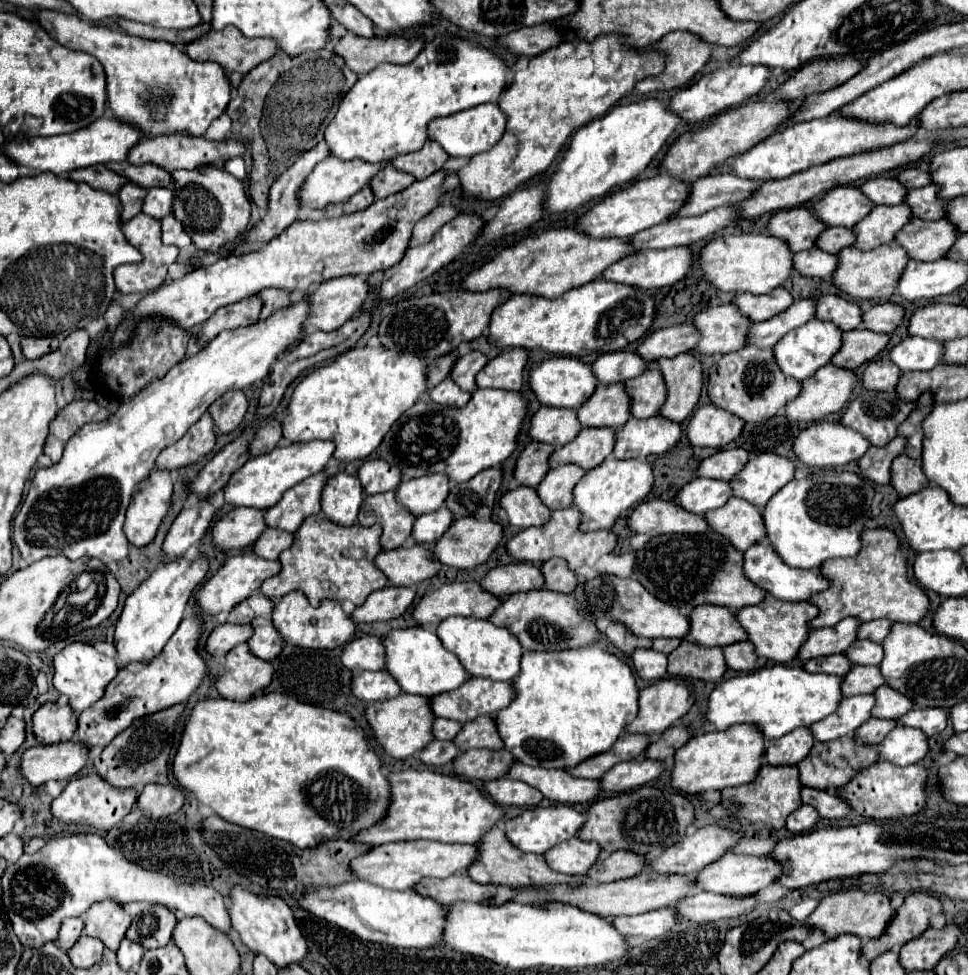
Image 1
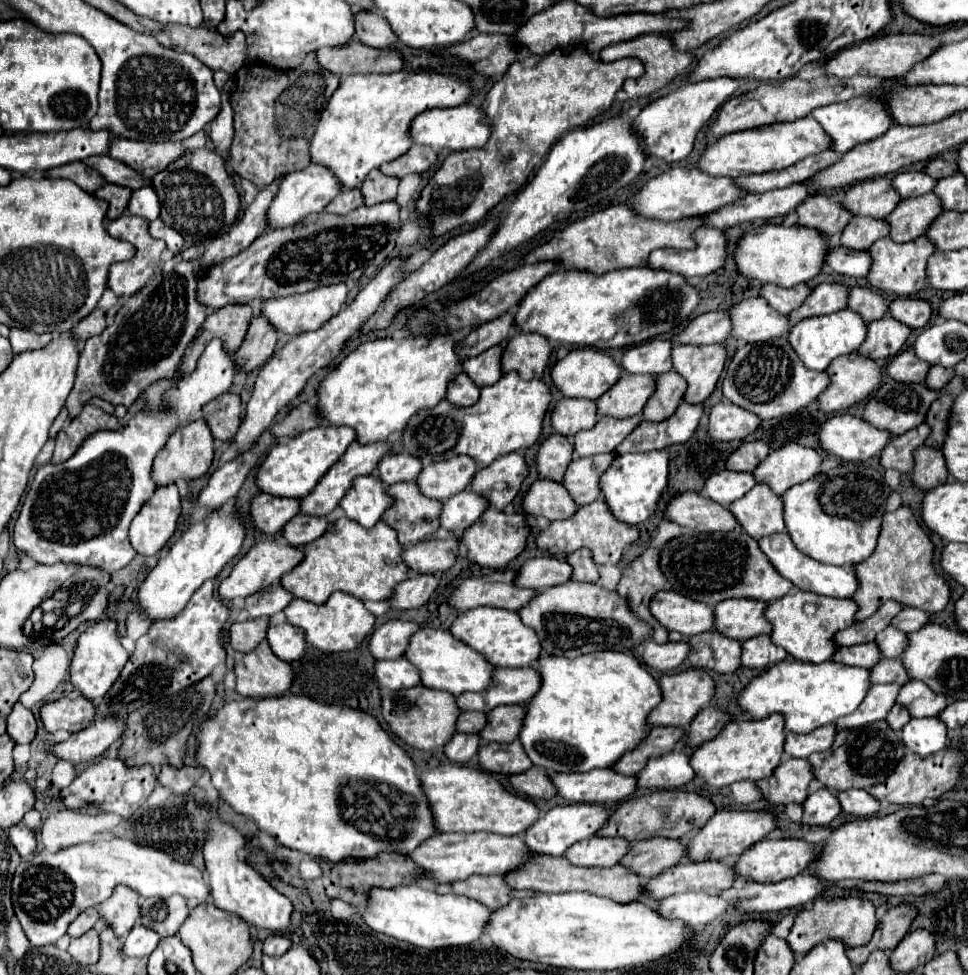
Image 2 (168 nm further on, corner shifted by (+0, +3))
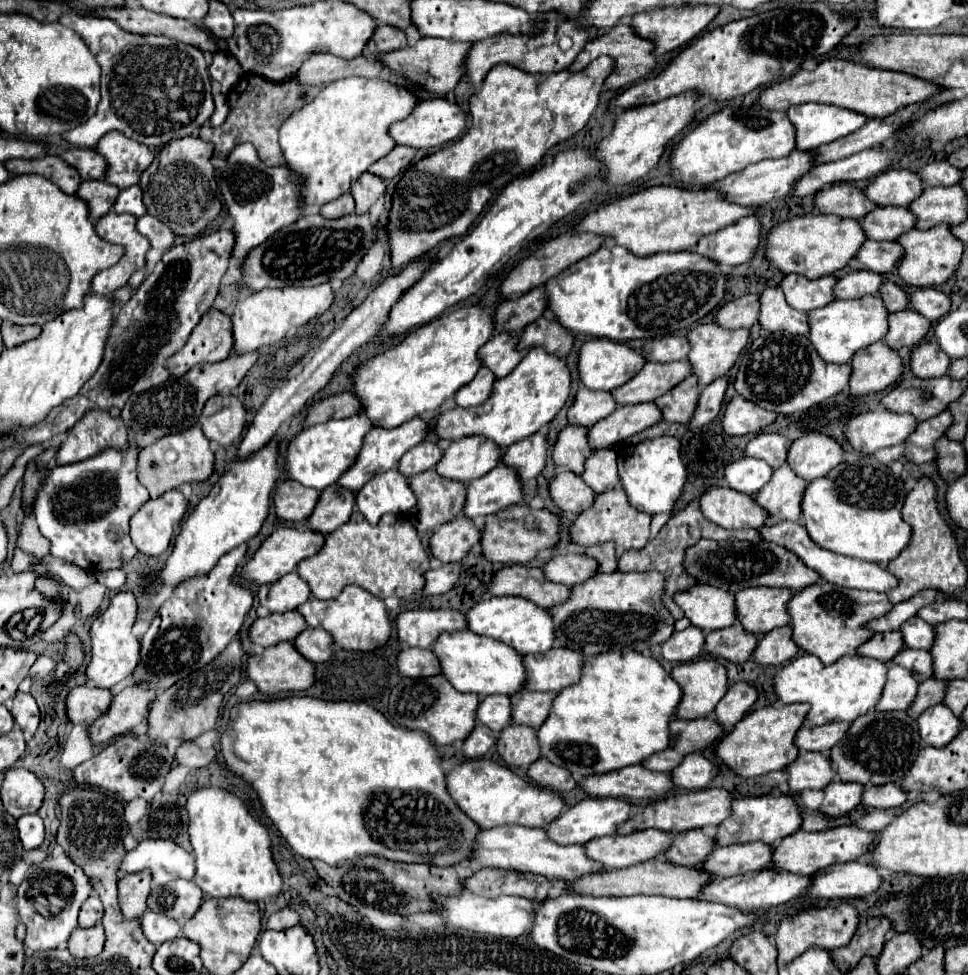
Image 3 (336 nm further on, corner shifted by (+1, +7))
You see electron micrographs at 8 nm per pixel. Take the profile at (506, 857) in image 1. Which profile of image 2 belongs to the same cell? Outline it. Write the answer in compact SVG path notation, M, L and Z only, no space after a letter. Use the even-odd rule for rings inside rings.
M532 854L528 864L522 864L518 870L506 874L506 882L516 890L534 890L534 892L588 892L594 896L610 898L618 904L630 904L642 898L642 878L630 868L616 864L612 868L580 868L570 864L566 858L556 856L536 856Z

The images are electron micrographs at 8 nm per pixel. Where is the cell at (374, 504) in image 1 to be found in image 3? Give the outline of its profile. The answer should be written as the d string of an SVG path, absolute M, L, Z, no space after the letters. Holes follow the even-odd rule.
M435 470L421 472L409 478L409 486L417 496L417 504L407 512L409 520L415 520L419 534L439 528L461 516L465 502L465 484L445 480Z

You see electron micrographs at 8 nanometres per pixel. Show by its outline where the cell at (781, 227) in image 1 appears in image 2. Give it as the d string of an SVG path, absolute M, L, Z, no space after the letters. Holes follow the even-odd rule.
M814 194L806 202L802 202L798 208L798 224L816 228L826 236L838 234L846 228L846 224L852 220L852 214L838 202L832 202L828 196Z

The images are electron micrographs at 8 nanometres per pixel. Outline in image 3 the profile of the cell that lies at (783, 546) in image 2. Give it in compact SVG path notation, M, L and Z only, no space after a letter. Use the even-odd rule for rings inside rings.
M785 522L785 524L775 524L775 526L761 526L759 528L761 538L767 542L775 542L783 548L787 548L789 552L793 552L807 568L815 570L825 582L833 584L833 586L841 586L841 588L857 588L857 590L877 590L877 592L885 592L893 586L897 586L897 580L893 576L889 576L889 572L885 572L883 566L873 564L873 562L865 562L865 560L853 560L853 558L845 558L845 556L837 556L835 552L829 552L825 548L817 548L817 544L813 544L809 540L809 534L805 532L805 528L799 522Z

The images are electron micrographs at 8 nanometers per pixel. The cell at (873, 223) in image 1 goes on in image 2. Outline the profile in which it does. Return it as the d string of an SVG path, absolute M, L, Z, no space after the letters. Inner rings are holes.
M934 192L918 198L904 198L886 218L892 226L890 238L896 242L910 242L922 236L940 212L944 212L944 208Z

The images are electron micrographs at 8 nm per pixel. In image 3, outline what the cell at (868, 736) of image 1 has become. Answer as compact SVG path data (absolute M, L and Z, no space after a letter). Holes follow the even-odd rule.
M933 678L921 682L921 684L919 684L919 690L917 690L917 696L915 696L913 704L909 706L907 714L913 716L913 718L917 718L925 708L935 706L937 702L941 702L945 684L947 684L947 682L943 682L943 680L933 680Z

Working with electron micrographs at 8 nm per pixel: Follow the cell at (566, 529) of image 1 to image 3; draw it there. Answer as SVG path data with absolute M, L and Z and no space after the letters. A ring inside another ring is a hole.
M621 488L603 492L595 498L593 508L583 510L573 524L569 526L569 536L571 542L577 546L595 546L595 544L605 544L605 542L613 542L617 546L619 552L623 550L631 550L631 548L643 548L649 540L649 522L651 516L637 512L635 508L629 508L629 502L625 500L625 492L621 492Z

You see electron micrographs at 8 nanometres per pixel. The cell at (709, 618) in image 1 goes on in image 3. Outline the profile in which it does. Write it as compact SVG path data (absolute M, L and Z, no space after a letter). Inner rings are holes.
M745 588L735 594L739 624L751 634L765 634L789 624L785 604L793 596L787 588Z

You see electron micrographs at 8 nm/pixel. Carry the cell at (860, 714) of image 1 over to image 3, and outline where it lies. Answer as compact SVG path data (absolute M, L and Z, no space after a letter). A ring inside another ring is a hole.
M891 666L887 672L887 682L883 688L883 694L875 706L877 712L887 710L907 710L913 702L913 696L917 694L917 680L913 674L905 668Z

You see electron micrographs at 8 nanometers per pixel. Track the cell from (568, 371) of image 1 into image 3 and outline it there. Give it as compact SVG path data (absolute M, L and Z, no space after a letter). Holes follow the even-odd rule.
M587 340L579 350L579 380L589 390L615 390L631 380L645 360L629 346L613 340Z

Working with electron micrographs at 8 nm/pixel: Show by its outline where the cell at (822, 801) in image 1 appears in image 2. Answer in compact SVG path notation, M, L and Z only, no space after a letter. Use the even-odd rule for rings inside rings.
M844 790L836 792L842 810L852 816L874 816L880 810L880 802L874 800L866 790Z

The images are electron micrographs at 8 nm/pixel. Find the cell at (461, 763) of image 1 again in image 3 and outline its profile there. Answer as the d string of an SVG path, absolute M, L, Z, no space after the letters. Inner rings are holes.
M517 724L505 726L497 738L497 754L509 768L531 766L539 758L535 730Z

